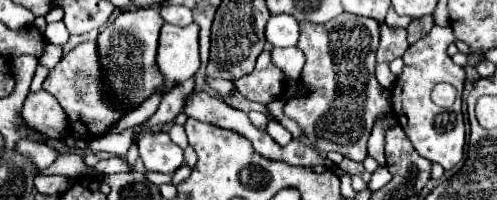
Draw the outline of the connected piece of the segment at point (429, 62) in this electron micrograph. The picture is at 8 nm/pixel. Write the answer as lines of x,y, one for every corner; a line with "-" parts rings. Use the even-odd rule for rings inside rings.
433,26
431,32
409,46
403,54
405,68
397,78
397,84
391,88
391,108
393,116
405,130
413,148
427,160
443,164
445,170
453,168
463,158
465,144
465,124
461,114
461,94
467,80
465,68
457,66
445,52
445,48
455,40
451,27
-
439,82
449,82
459,90
459,98
451,108
439,108
431,100
431,90

